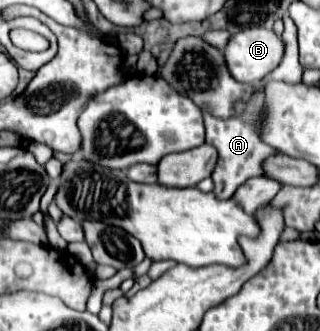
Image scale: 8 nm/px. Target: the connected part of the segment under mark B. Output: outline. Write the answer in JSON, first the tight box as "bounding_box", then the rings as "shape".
{"bounding_box":[222,27,284,85],"shape":[[[252,27],[232,35],[226,49],[222,49],[222,55],[236,81],[256,85],[278,67],[284,55],[284,43],[274,31]]]}

